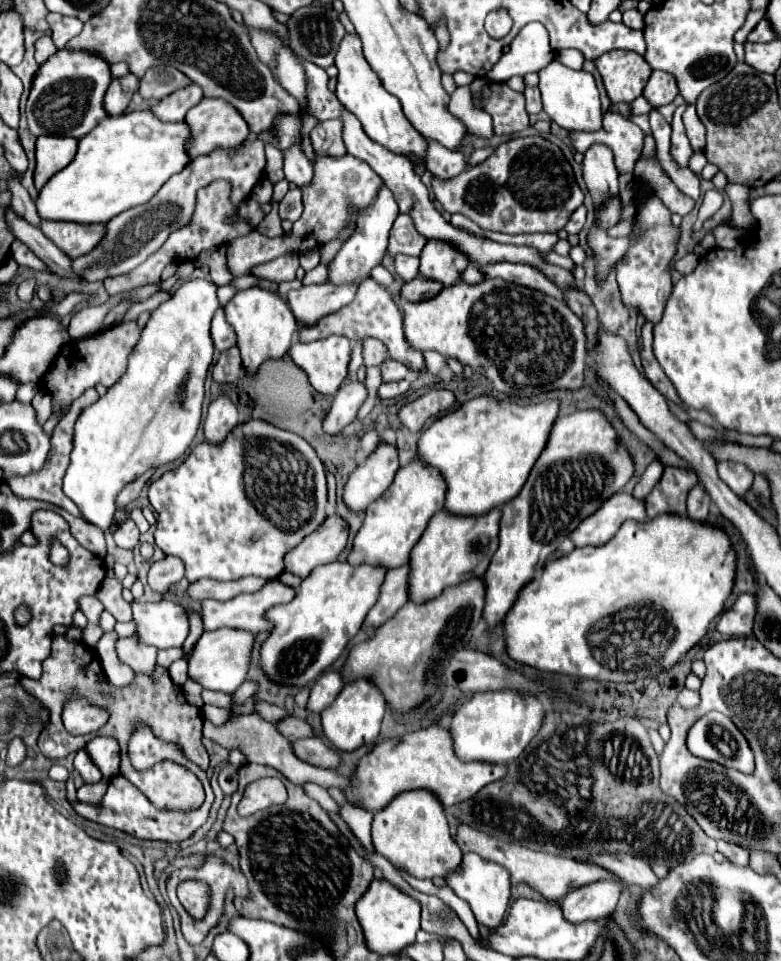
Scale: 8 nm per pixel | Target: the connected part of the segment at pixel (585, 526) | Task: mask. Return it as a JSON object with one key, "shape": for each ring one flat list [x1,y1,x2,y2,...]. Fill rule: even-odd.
{"shape":[[616,492,596,514,590,514,580,522,580,526,570,534,576,548,582,546,604,546,626,520,646,520,644,502,632,498,626,492]]}

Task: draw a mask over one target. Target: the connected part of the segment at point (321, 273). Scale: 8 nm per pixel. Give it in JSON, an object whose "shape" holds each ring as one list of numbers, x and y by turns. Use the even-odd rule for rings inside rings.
{"shape":[[316,266,314,270,310,270,310,272,306,272,306,276,304,276,302,280,303,286,308,286,310,284,323,284,328,279,328,270,327,266]]}

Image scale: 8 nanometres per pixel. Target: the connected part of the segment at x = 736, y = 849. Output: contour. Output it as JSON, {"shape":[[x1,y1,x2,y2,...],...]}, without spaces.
{"shape":[[720,840,720,842,718,842,718,852,722,852,730,862,734,862,734,864,738,864,738,866,748,866,748,850,744,850,744,848,738,846,738,844]]}

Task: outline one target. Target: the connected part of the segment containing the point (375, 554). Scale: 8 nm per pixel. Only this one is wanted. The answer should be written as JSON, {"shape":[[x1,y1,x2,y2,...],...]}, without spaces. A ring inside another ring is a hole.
{"shape":[[414,458,408,466,396,472,396,478,386,490,386,494,368,506,364,524,360,526,352,542,352,550,348,552,346,562,352,566,358,564,382,566,386,570,404,566,408,562,412,546,422,536,428,520,432,518,434,512,442,508,444,494,446,494,446,484,440,472]]}

